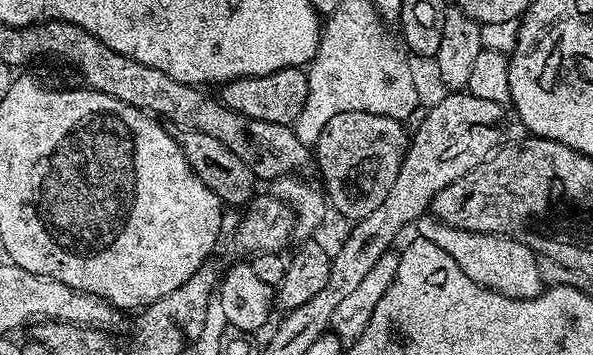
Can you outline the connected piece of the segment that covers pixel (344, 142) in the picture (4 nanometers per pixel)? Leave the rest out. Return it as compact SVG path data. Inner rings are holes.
M367 112L336 114L336 118L324 126L316 145L316 164L318 160L322 180L326 183L324 194L333 211L335 208L344 219L357 222L372 214L372 210L376 210L376 206L388 198L388 190L392 190L392 182L396 182L396 174L408 144L408 132L402 128L405 128L403 121ZM352 144L362 146L364 150L354 150ZM368 146L382 146L382 150L372 152Z

